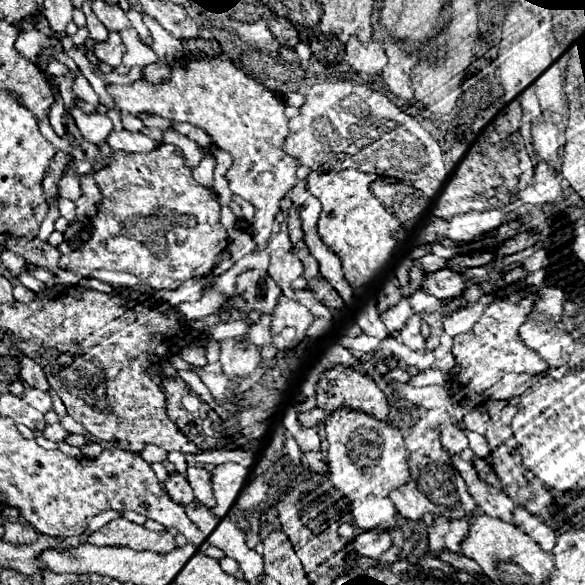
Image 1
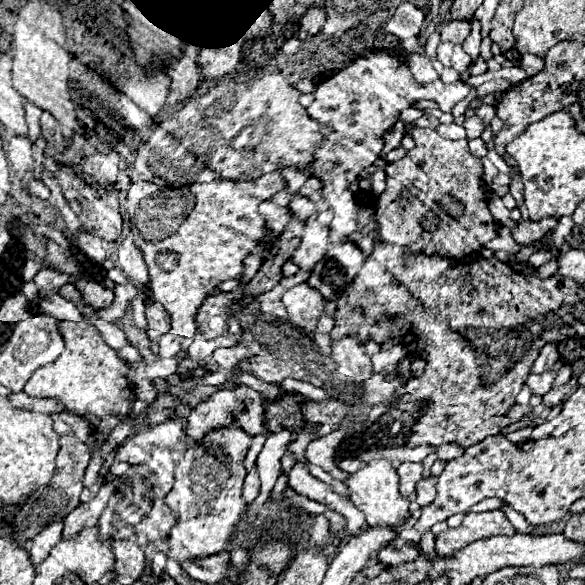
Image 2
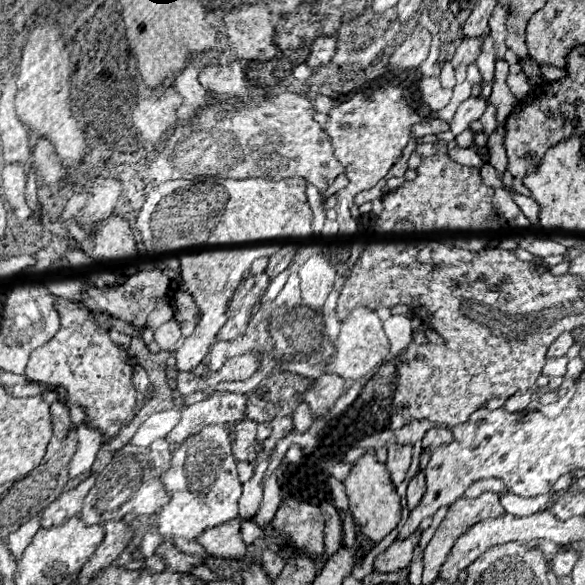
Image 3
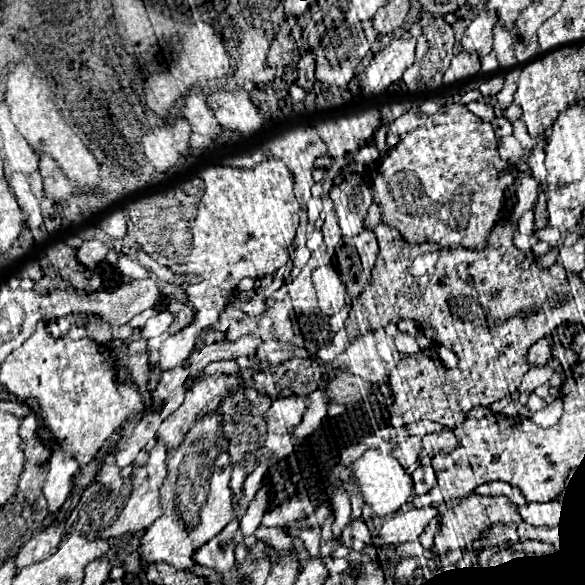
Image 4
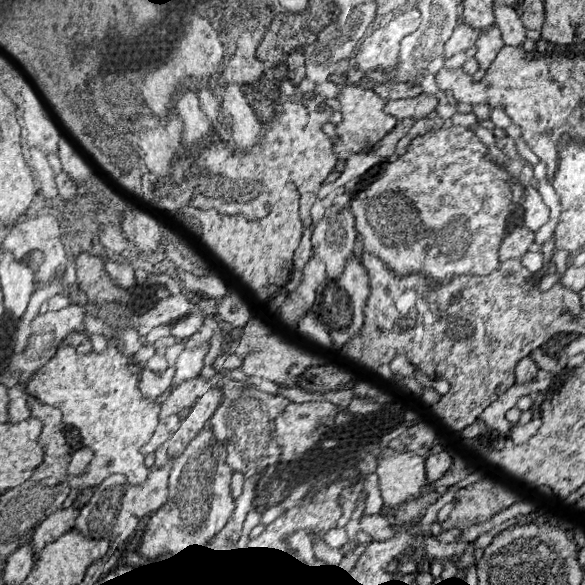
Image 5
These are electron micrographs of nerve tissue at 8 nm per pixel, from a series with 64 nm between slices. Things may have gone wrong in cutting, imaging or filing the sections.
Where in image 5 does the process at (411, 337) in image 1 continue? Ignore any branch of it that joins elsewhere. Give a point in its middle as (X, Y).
(185, 329)

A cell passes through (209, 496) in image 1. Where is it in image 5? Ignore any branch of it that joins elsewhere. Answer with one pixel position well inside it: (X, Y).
(420, 438)

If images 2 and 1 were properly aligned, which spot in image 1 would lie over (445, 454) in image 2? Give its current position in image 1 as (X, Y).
(161, 460)

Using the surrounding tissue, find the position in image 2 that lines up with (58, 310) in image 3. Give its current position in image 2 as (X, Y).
(66, 331)

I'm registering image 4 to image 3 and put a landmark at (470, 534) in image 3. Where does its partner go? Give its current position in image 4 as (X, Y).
(482, 530)

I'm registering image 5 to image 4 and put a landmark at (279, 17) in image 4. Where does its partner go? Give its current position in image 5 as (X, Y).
(272, 9)

